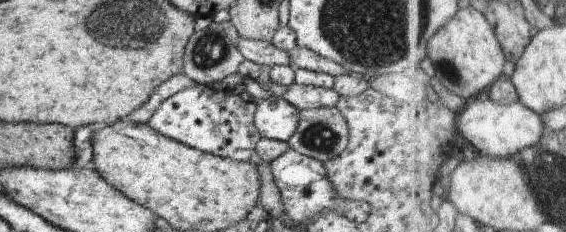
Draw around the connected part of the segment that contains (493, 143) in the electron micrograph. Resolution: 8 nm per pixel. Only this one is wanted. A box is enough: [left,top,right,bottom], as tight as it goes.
[459,98,548,158]

